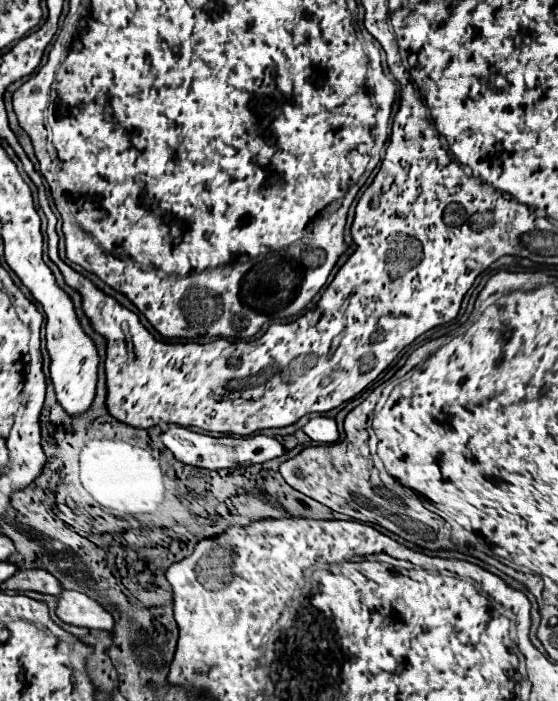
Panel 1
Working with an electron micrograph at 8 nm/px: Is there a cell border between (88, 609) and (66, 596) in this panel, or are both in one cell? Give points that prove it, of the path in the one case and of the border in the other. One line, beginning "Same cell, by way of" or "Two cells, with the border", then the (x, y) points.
Same cell, by way of (78, 598)

